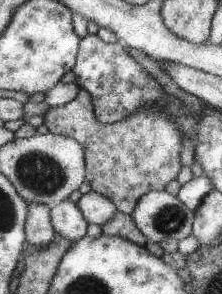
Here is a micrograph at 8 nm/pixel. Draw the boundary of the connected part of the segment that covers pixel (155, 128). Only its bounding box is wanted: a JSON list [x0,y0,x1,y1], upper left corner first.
[45,89,184,215]

